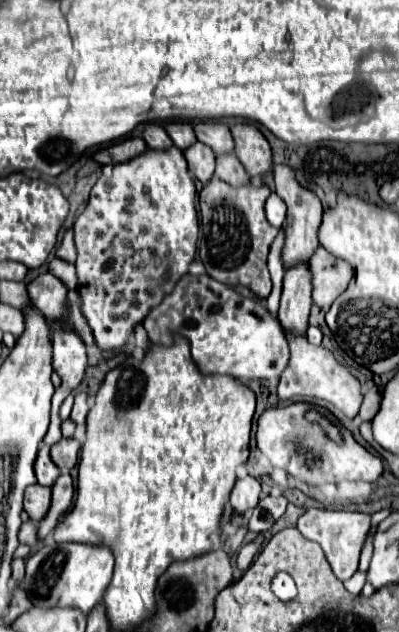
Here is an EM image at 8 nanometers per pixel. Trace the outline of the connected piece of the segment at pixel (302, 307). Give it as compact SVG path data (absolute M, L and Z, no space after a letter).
M307 265L299 267L299 271L287 271L283 279L281 307L277 313L283 331L291 335L305 335L311 305L311 277L307 275Z

